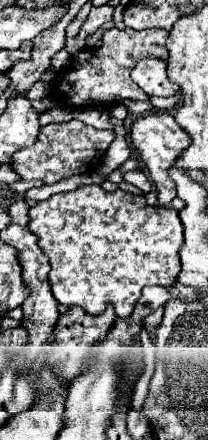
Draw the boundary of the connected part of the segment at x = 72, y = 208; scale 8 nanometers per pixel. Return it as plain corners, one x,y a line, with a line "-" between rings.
79,186
73,192
55,194
29,208
29,230
39,238
41,250
49,256
49,284
55,300
65,306
81,306
89,314
101,314
107,304
115,306
119,318
129,318
141,290
147,284
171,286
181,272
179,248
183,246
183,224
177,210
149,206
143,196
123,190
105,192
101,186

